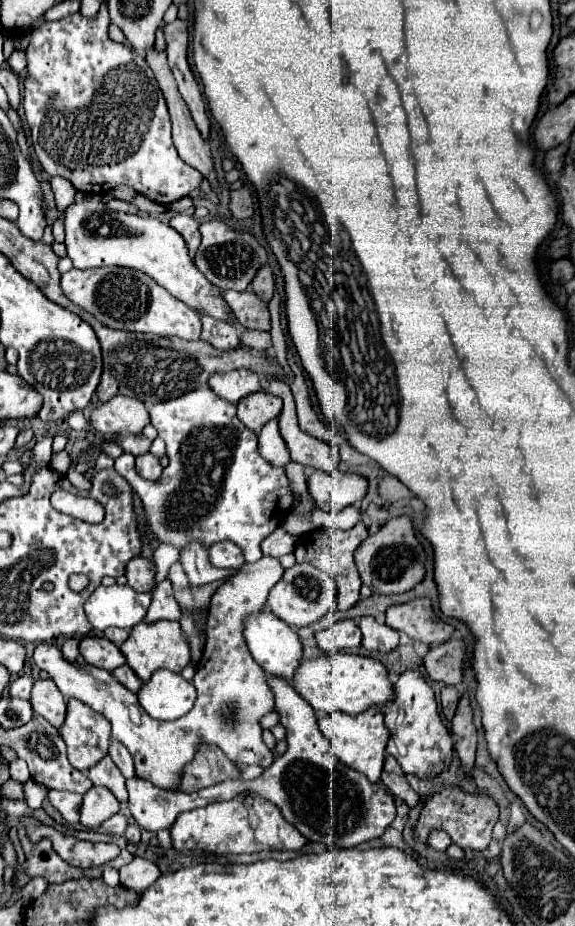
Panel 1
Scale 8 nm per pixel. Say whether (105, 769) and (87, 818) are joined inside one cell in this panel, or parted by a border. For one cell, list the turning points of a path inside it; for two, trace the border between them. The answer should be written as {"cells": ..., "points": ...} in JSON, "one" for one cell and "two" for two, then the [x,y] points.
{"cells":"two","points":[[93,786],[106,787],[106,789],[109,789],[114,794],[115,800],[118,800],[120,802]]}

